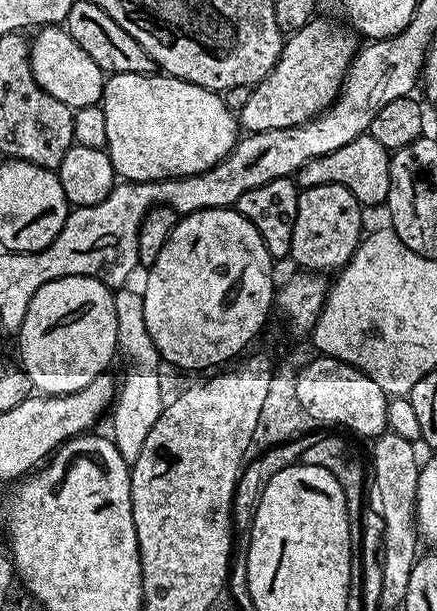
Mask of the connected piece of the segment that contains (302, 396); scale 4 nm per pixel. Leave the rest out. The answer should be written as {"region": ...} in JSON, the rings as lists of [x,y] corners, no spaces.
{"region":[[[321,354],[303,366],[301,372],[298,373],[296,393],[303,410],[311,414],[312,418],[317,420],[318,425],[338,424],[341,428],[350,428],[357,436],[369,436],[368,438],[376,438],[388,429],[387,408],[390,397],[367,374],[334,357]]]}

